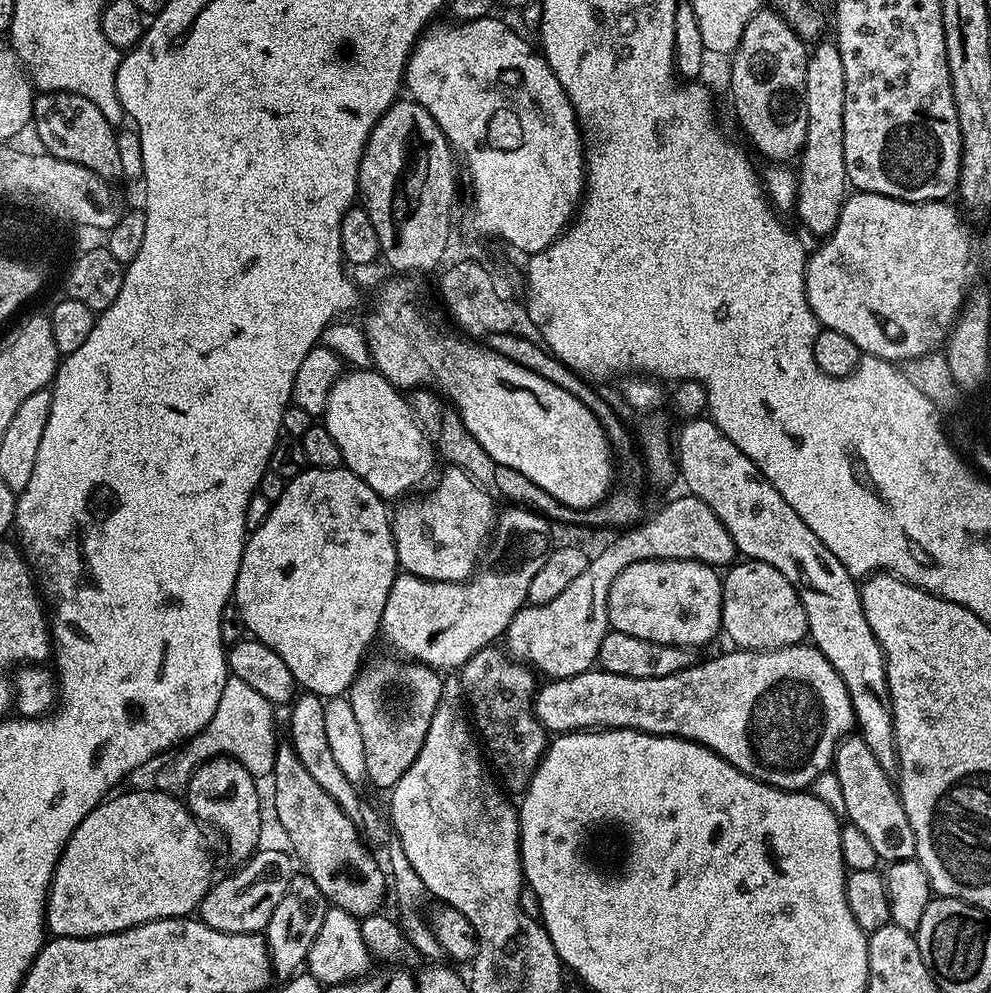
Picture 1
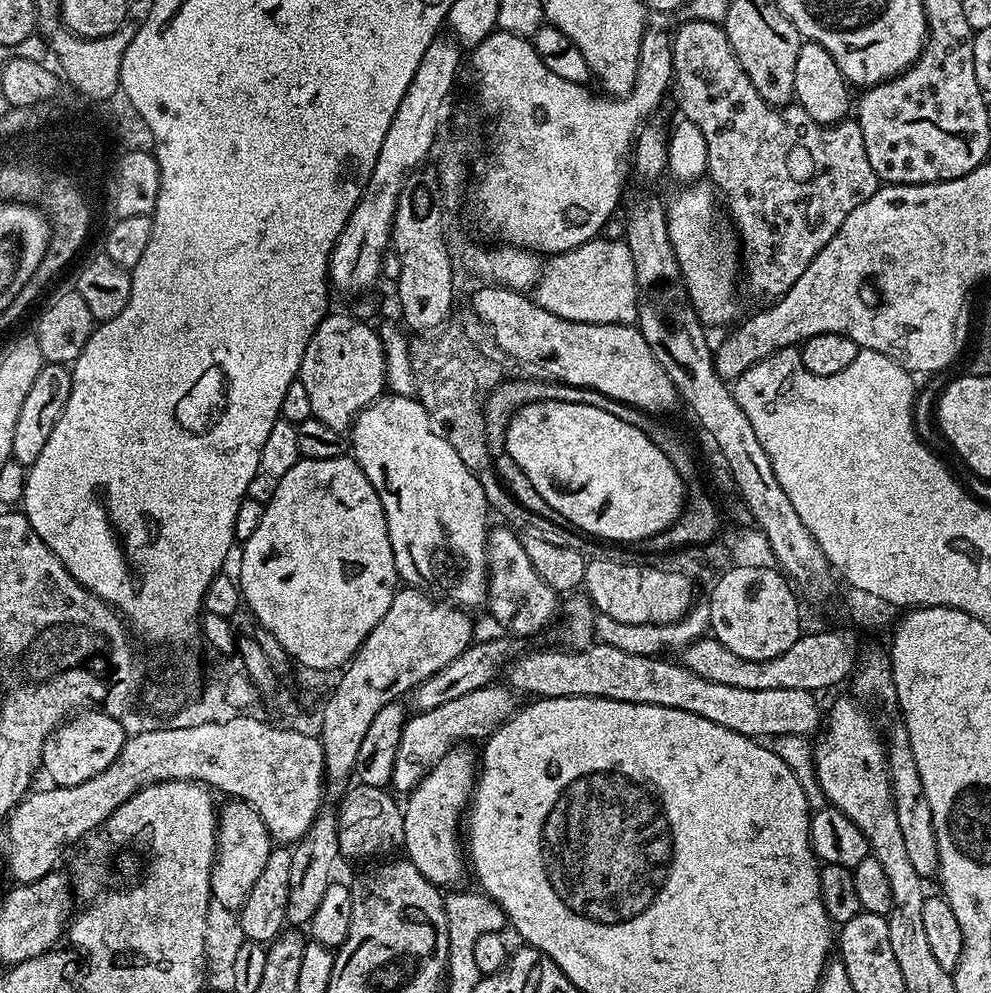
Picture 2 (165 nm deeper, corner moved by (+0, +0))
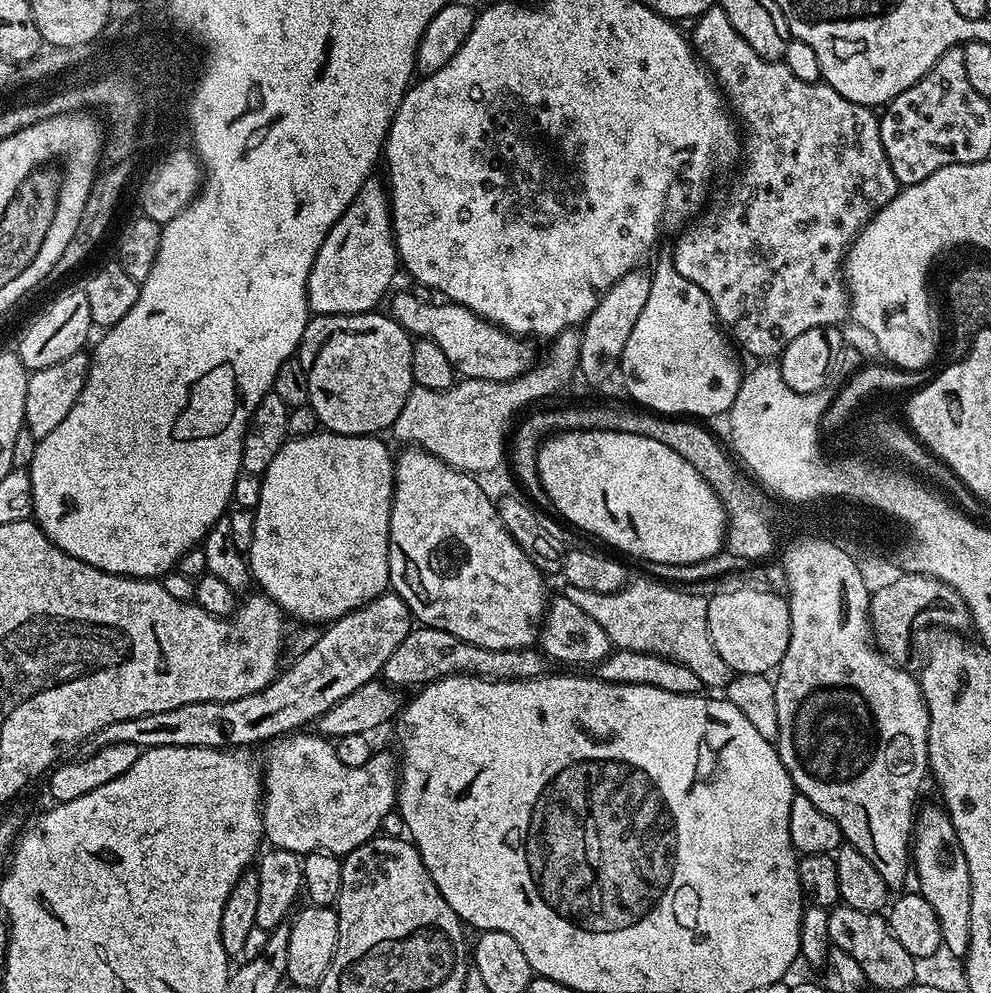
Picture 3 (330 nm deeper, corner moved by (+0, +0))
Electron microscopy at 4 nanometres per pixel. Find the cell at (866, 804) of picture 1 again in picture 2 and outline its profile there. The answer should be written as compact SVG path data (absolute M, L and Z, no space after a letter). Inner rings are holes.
M599 642L575 650L560 648L540 648L525 656L517 655L507 665L507 683L517 693L529 692L532 698L585 696L686 710L710 722L718 722L718 726L726 726L738 734L753 738L782 735L808 738L812 736L811 732L819 733L822 728L822 708L820 712L817 697L806 690L742 690L739 686L722 686L722 682L698 678L698 674L686 670L679 662L671 664L659 655L626 654L615 646Z

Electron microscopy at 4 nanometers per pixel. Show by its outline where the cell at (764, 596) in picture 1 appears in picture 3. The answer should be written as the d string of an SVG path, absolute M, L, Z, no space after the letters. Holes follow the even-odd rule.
M741 590L734 594L720 594L709 599L709 632L710 638L723 661L736 674L765 674L779 669L782 658L786 654L786 646L790 642L790 610L784 596L760 591Z

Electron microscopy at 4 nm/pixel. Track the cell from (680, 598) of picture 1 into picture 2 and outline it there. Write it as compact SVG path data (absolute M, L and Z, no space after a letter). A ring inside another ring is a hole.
M605 558L588 560L582 588L597 613L609 615L615 621L624 623L673 623L675 620L681 620L694 603L693 581L682 573L668 573L648 565L624 564L622 561L610 561Z

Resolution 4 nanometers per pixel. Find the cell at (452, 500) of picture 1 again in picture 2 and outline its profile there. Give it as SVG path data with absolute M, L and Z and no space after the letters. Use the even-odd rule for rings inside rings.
M493 527L488 533L488 598L486 608L513 637L532 636L540 632L562 608L561 597L534 571L526 550L522 550L519 535L511 527Z

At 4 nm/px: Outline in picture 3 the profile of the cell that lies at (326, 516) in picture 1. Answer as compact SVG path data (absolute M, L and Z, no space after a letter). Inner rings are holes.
M318 430L309 436L290 438L278 450L274 462L264 471L262 477L262 498L258 498L258 506L254 513L253 541L247 550L248 565L252 567L252 578L255 587L263 595L271 598L273 602L284 611L285 617L301 620L304 624L320 624L327 626L333 620L342 618L363 604L368 604L378 598L383 592L389 591L388 583L388 539L390 538L390 514L392 513L392 495L394 494L394 474L396 462L394 452L380 441L379 435L374 436L347 436L337 432Z

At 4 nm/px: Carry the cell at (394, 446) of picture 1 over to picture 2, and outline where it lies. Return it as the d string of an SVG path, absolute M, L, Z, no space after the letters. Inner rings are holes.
M385 394L379 396L370 406L363 408L356 415L356 421L352 423L350 429L350 455L352 459L358 462L358 466L366 474L366 478L370 478L370 486L374 486L374 490L382 502L382 510L386 514L390 546L394 550L394 562L396 563L399 579L405 585L427 590L429 593L435 594L437 597L443 598L445 601L465 610L473 610L472 608L478 607L479 604L481 607L488 598L488 533L490 531L488 516L490 517L490 509L487 504L486 494L483 493L483 488L479 484L476 474L467 468L461 458L458 458L458 453L454 450L454 447L450 446L450 443L446 442L445 438L440 438L434 434L430 418L419 401L412 396Z

